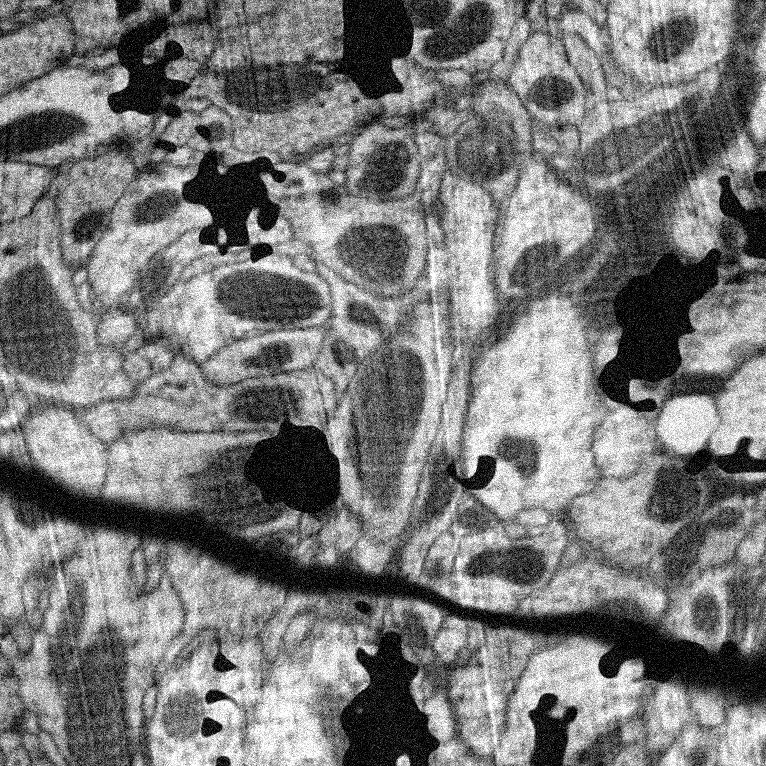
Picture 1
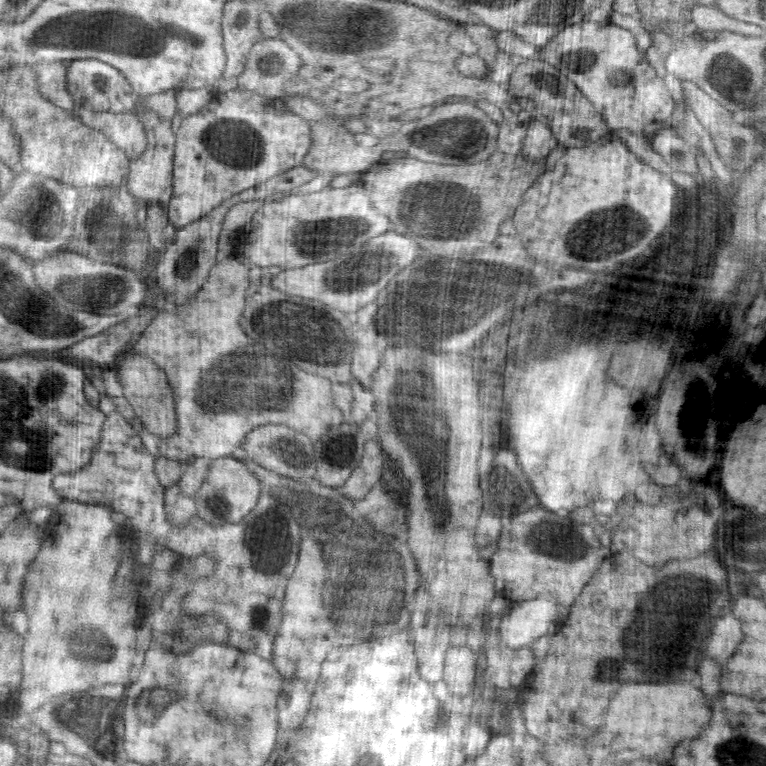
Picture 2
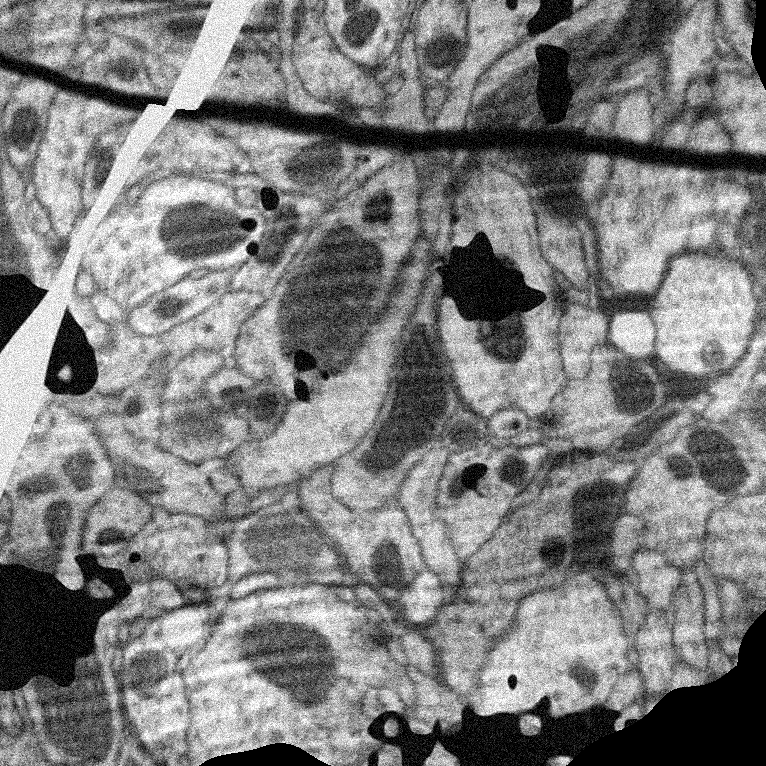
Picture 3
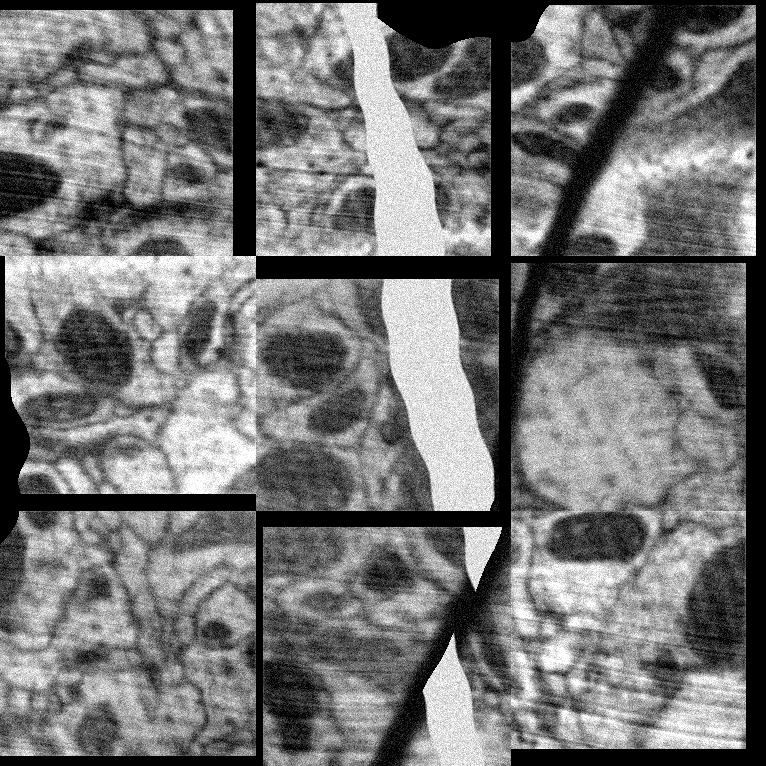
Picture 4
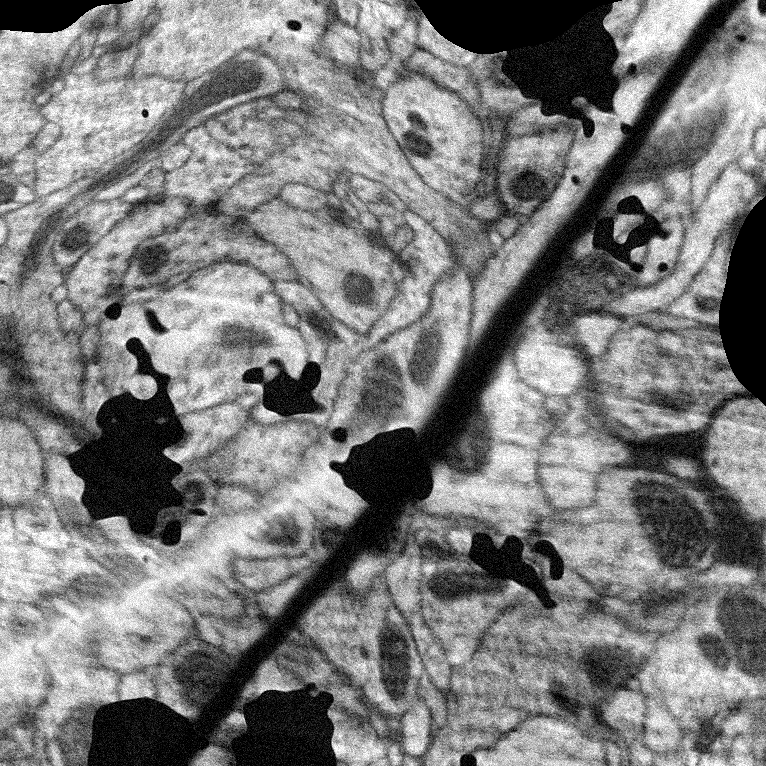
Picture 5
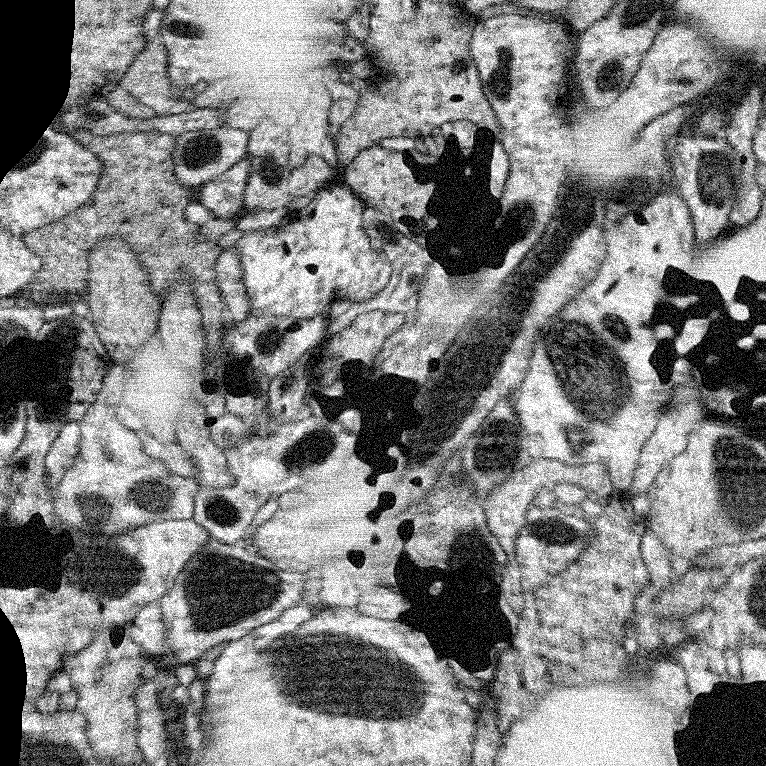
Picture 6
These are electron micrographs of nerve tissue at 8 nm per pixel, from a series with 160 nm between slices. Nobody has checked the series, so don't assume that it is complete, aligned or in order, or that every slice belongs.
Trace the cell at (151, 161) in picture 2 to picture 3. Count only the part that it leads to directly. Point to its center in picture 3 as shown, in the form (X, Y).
(27, 115)

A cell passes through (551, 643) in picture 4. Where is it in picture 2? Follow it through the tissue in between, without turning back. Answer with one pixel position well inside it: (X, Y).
(525, 622)

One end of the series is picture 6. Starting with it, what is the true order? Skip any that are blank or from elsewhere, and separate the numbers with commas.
6, 5, 3, 1, 4, 2

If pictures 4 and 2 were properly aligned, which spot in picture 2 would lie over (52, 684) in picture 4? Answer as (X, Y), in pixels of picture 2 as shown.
(32, 516)

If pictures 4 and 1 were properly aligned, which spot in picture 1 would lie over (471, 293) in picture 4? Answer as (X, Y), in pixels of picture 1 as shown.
(396, 259)

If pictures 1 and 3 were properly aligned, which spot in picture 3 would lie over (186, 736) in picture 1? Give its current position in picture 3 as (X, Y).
(153, 702)

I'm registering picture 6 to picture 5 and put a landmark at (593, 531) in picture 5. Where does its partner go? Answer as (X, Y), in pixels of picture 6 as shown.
(681, 501)

